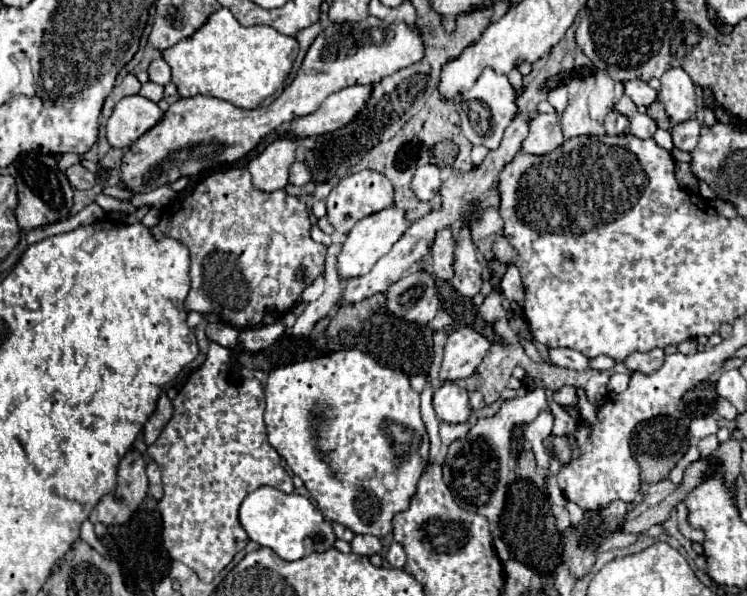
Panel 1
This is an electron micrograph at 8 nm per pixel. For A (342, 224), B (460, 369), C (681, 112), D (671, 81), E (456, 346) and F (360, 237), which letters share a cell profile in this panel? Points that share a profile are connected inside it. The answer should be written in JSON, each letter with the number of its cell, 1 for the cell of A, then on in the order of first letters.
{"A":1,"B":2,"C":3,"D":3,"E":2,"F":4}

